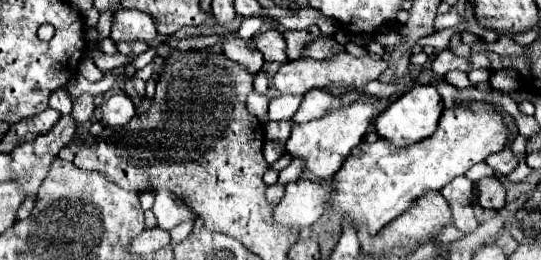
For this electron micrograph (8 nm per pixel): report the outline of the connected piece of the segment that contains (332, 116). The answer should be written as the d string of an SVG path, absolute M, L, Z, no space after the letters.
M354 101L346 107L340 107L320 119L308 123L298 123L292 127L292 135L286 141L286 151L294 159L302 159L304 167L318 179L330 179L340 167L346 155L364 139L364 133L372 119L378 115L374 103Z

